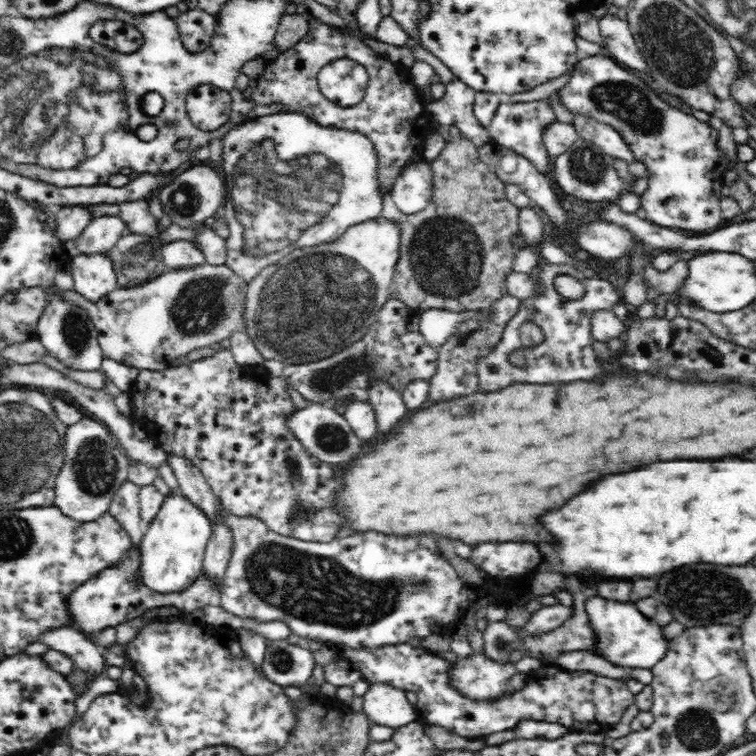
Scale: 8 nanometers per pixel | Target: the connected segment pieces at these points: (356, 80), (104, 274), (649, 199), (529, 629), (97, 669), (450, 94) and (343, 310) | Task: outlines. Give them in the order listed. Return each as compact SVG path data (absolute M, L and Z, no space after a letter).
M339 58L323 66L316 74L322 95L341 107L352 108L365 98L369 84L366 67L349 58Z
M82 253L71 258L74 288L90 302L117 290L117 276L108 253Z
M583 56L571 72L568 84L557 91L562 106L615 128L636 160L646 165L648 188L641 195L646 219L658 226L697 234L718 228L723 219L719 202L724 173L734 168L716 146L718 130L660 99L610 56Z
M560 602L557 605L543 605L533 613L530 622L519 628L518 639L524 642L525 638L530 635L550 632L556 627L562 626L572 614L574 614L574 606L564 606Z
M74 627L48 629L39 634L38 641L65 654L74 662L74 666L88 671L90 680L94 680L104 668L104 656L100 647Z
M454 77L446 84L446 94L425 104L429 121L438 125L456 126L461 135L468 137L478 148L492 139L488 128L482 126L475 117L473 104L477 94L470 86Z
M380 217L351 226L340 238L322 246L294 250L288 258L266 266L252 279L247 297L246 333L265 360L280 361L284 366L334 357L371 330L377 311L390 299L389 288L398 258L400 224Z

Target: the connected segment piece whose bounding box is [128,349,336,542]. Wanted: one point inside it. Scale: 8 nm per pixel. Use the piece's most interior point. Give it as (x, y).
(230, 420)

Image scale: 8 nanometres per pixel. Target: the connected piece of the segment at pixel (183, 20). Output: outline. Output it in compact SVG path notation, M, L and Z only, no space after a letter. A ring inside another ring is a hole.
M200 8L188 9L176 18L179 35L184 47L192 53L206 51L210 38L214 36L216 15L207 13Z

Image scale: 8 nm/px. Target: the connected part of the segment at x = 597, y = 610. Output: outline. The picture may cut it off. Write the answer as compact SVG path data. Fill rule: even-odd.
M604 598L586 600L589 628L596 634L596 654L604 656L614 666L623 666L626 670L633 668L651 669L664 658L669 646L668 639L661 635L661 626L654 620L646 618L632 604L618 604Z

